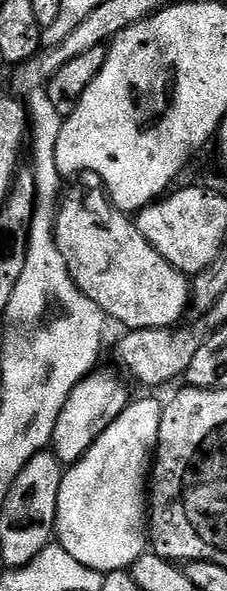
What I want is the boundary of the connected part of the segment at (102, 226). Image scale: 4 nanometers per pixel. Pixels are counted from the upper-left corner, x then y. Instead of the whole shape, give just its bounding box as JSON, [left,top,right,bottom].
[53,191,190,330]

